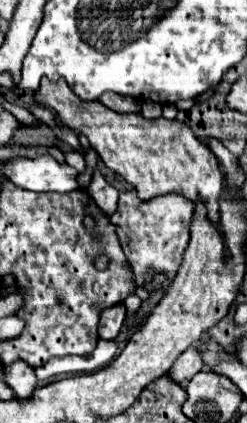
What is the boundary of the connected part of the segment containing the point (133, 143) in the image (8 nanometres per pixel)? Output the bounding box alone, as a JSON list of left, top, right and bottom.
[36,78,224,226]

